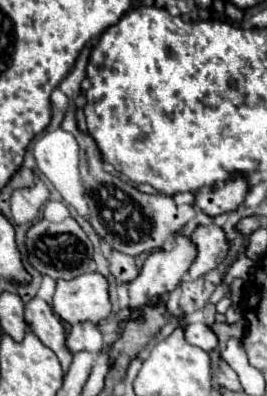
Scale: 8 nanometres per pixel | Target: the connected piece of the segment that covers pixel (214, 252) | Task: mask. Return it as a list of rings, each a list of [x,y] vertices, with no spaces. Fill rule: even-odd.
[[[215,222],[197,226],[191,234],[191,242],[197,246],[197,258],[189,268],[191,280],[197,280],[199,276],[211,272],[217,264],[227,258],[225,232]]]

